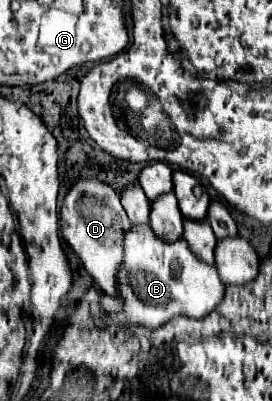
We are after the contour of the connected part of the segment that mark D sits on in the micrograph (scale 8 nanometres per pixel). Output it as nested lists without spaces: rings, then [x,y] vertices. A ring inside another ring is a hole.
[[[93,177],[77,179],[73,183],[61,207],[63,239],[67,241],[71,251],[81,259],[87,273],[111,297],[117,297],[115,275],[123,259],[123,237],[129,229],[131,223],[119,201],[119,193],[115,193],[107,183],[101,183]]]

